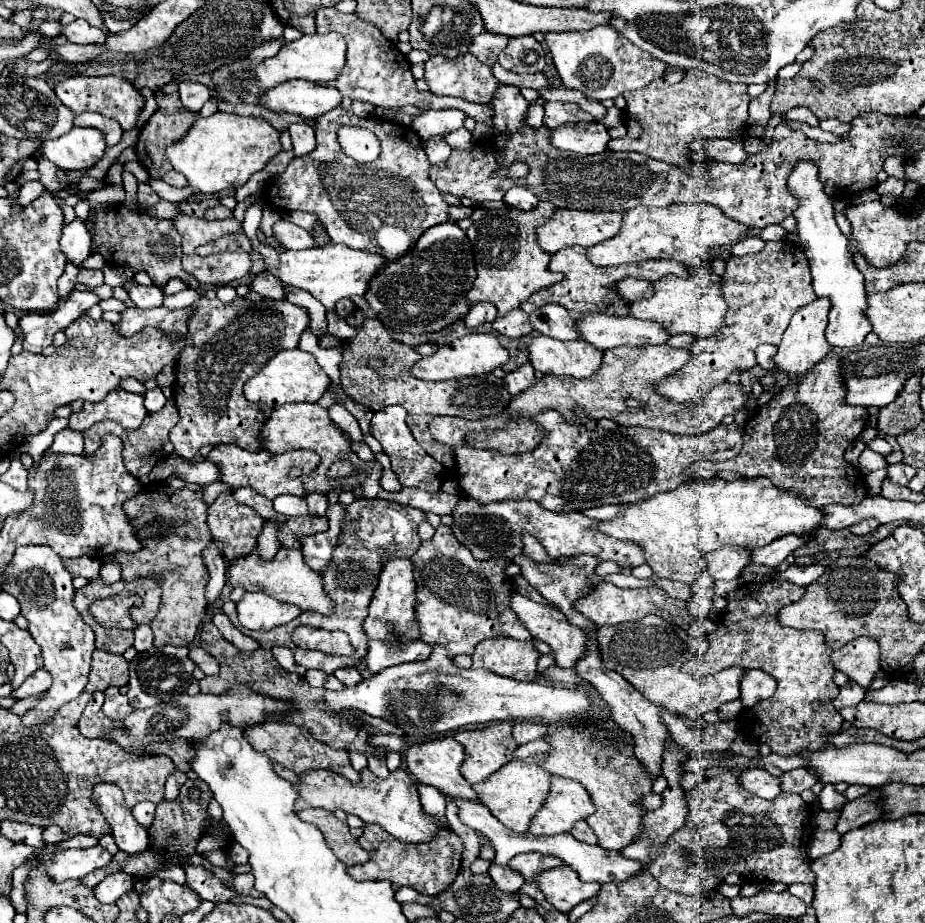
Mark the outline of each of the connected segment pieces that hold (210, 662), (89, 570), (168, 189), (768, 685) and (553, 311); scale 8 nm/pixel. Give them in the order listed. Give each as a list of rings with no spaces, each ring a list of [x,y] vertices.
[[[201,647],[190,649],[189,657],[206,676],[216,675],[219,673],[219,664],[216,659]]]
[[[74,557],[64,559],[64,567],[70,571],[72,577],[84,577],[88,581],[94,581],[100,571],[100,561],[92,557]]]
[[[150,178],[149,185],[161,197],[161,199],[167,200],[172,203],[181,202],[186,198],[198,193],[196,189],[190,186],[179,189],[168,185],[161,179]]]
[[[748,669],[740,681],[740,701],[744,707],[752,707],[776,693],[776,681],[764,671]]]
[[[544,305],[540,309],[534,309],[528,317],[534,331],[540,331],[554,339],[580,339],[580,335],[574,331],[572,317],[560,305]]]

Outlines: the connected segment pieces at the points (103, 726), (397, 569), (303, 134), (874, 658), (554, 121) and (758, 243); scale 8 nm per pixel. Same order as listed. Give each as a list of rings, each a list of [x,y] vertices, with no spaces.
[[[104,691],[92,693],[82,719],[78,723],[78,731],[82,729],[82,735],[88,739],[110,739],[110,731],[114,729],[114,723],[102,713],[102,701]]]
[[[392,557],[384,563],[380,573],[378,587],[374,591],[372,603],[368,607],[368,617],[364,621],[364,629],[370,639],[388,639],[390,635],[396,637],[418,637],[418,621],[416,621],[416,579],[412,569],[412,559],[406,557]]]
[[[294,123],[294,125],[288,127],[288,131],[290,131],[290,137],[292,137],[292,151],[294,151],[296,157],[302,157],[316,147],[314,129],[310,125]]]
[[[860,637],[832,653],[832,665],[846,673],[850,681],[868,689],[880,669],[880,649],[874,639]]]
[[[548,101],[544,105],[544,111],[546,111],[546,117],[544,117],[544,123],[554,129],[558,125],[564,125],[564,123],[592,123],[594,117],[586,111],[580,109],[578,103],[564,103],[564,101]]]
[[[748,237],[732,247],[732,255],[752,255],[760,253],[760,249],[764,249],[764,241],[760,237]]]

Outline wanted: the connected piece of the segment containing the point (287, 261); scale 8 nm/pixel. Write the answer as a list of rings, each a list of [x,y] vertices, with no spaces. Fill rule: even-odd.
[[[328,243],[324,247],[314,247],[314,249],[282,249],[280,253],[280,265],[268,269],[270,275],[276,275],[282,283],[288,283],[292,287],[300,287],[304,291],[310,291],[320,303],[326,307],[327,330],[334,337],[341,341],[354,337],[360,328],[351,327],[344,318],[336,315],[336,301],[344,297],[354,297],[354,295],[364,295],[368,281],[380,271],[380,267],[386,263],[384,257],[366,253],[366,251],[356,251],[346,245],[338,243]]]

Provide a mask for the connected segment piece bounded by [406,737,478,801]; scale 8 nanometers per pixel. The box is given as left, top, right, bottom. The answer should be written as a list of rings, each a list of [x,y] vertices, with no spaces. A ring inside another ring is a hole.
[[[452,737],[428,741],[428,743],[418,743],[418,745],[412,745],[406,751],[408,771],[412,775],[416,775],[420,783],[432,785],[432,787],[440,789],[444,795],[450,795],[450,797],[464,797],[464,799],[478,801],[476,799],[476,791],[472,789],[472,785],[460,773],[462,761],[464,761],[464,747],[460,743],[456,743]]]

